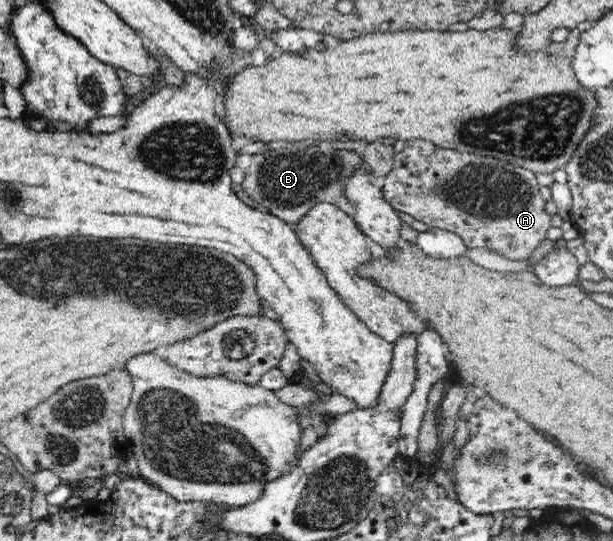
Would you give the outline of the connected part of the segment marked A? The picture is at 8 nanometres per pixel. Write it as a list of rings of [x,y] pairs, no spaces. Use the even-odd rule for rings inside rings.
[[[413,139],[407,141],[403,150],[397,152],[395,156],[395,167],[391,176],[385,180],[385,197],[393,203],[393,207],[398,211],[407,212],[407,214],[413,215],[416,219],[423,221],[428,226],[434,226],[442,228],[443,230],[453,231],[465,240],[468,248],[484,247],[490,250],[495,250],[499,254],[507,256],[513,260],[528,259],[535,254],[535,250],[541,246],[543,240],[547,240],[549,236],[549,230],[553,228],[553,216],[551,211],[547,209],[547,198],[543,196],[543,186],[537,178],[535,170],[529,170],[516,165],[508,164],[504,161],[499,161],[490,157],[480,156],[477,154],[471,154],[469,152],[457,151],[449,148],[443,148],[436,145],[431,141],[424,141],[423,139]]]

